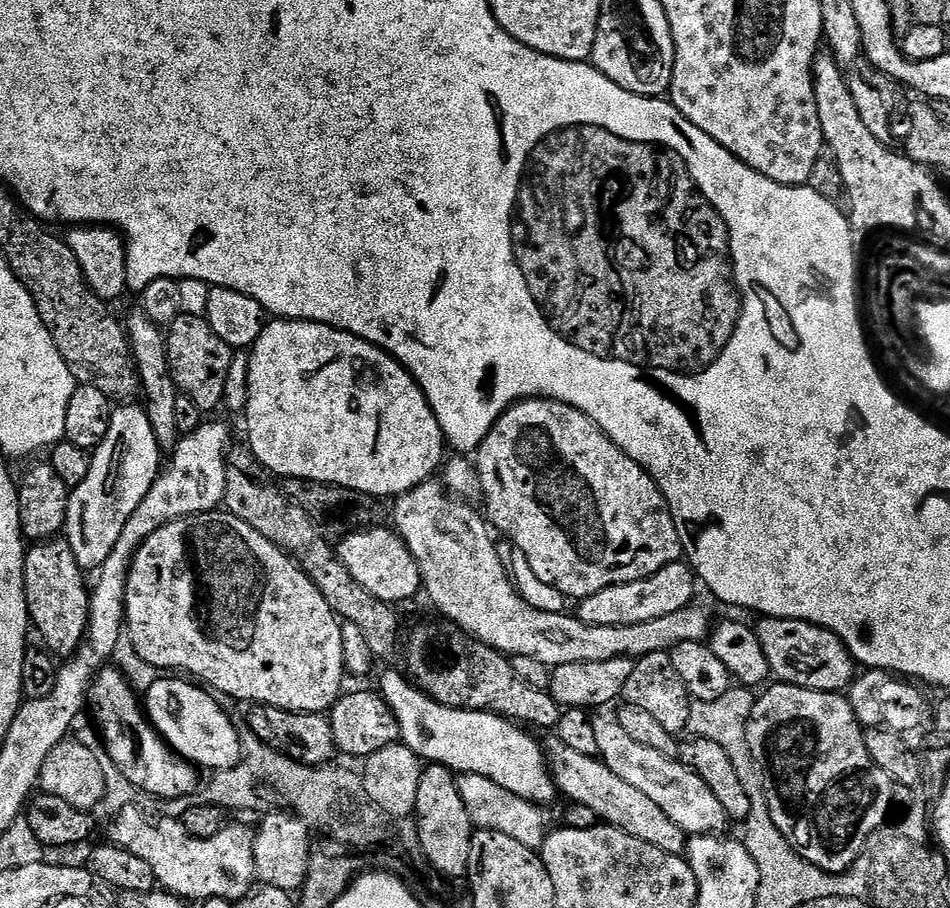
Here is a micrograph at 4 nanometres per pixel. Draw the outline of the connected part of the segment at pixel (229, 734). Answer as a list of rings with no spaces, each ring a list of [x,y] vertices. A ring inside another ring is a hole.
[[[184,678],[172,679],[176,680],[156,680],[148,688],[146,711],[157,732],[189,764],[211,770],[236,768],[240,760],[240,736],[229,713],[210,696],[207,687]]]

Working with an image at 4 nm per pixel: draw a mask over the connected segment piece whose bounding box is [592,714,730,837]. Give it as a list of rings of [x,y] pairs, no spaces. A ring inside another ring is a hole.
[[[604,714],[597,715],[592,725],[598,737],[599,759],[610,766],[618,778],[642,790],[642,794],[646,794],[646,798],[650,798],[658,810],[662,810],[662,814],[674,822],[674,826],[687,832],[689,837],[711,836],[725,831],[723,828],[730,824],[728,811],[722,802],[718,802],[718,798],[714,798],[710,786],[706,786],[706,782],[702,782],[702,778],[698,778],[698,774],[691,768],[679,759],[666,756],[642,742],[634,742],[634,738],[622,730],[619,722],[615,719],[607,720]]]

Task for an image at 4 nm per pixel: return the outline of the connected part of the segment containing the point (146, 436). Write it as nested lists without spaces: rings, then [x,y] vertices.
[[[136,406],[117,407],[107,438],[92,456],[92,469],[86,482],[68,497],[68,517],[64,523],[66,544],[80,568],[98,570],[109,553],[115,551],[124,532],[129,531],[132,515],[143,509],[152,496],[156,480],[161,479],[160,455],[162,449],[147,411],[139,412]]]

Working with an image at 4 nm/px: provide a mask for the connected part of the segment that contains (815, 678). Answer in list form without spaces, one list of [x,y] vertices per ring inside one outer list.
[[[764,618],[759,622],[761,624],[755,625],[754,631],[758,642],[762,642],[762,650],[766,650],[766,660],[770,662],[772,676],[779,683],[790,684],[793,688],[837,694],[853,687],[858,665],[847,646],[830,630],[805,620]]]

